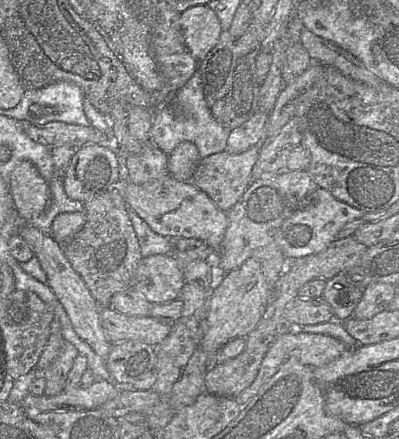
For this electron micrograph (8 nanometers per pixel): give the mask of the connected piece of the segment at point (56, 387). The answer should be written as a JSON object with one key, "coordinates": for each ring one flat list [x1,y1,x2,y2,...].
{"coordinates":[[64,340,56,359,48,368,40,371,40,376,46,380,44,395,56,396,64,390,67,375,77,355,76,347]]}

